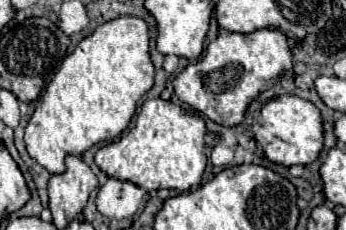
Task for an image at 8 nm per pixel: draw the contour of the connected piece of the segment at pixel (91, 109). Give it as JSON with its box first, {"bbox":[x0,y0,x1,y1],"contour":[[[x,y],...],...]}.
{"bbox":[23,17,155,175],"contour":[[[119,17],[119,19],[107,21],[107,23],[103,23],[103,25],[97,25],[97,27],[93,29],[93,33],[87,35],[87,37],[75,47],[75,51],[73,51],[71,55],[65,57],[65,61],[61,63],[61,69],[55,73],[55,77],[53,77],[51,83],[47,85],[47,89],[45,89],[45,93],[43,93],[39,105],[35,107],[35,113],[33,113],[31,121],[29,121],[27,127],[25,127],[25,137],[23,137],[23,141],[25,141],[27,153],[29,153],[31,159],[35,159],[41,167],[45,167],[51,175],[63,173],[63,169],[65,169],[63,159],[65,159],[67,155],[83,155],[83,153],[85,153],[87,149],[91,149],[93,145],[97,145],[97,143],[101,143],[101,141],[113,141],[113,139],[117,139],[117,137],[127,129],[127,125],[129,125],[133,113],[137,111],[139,99],[153,87],[153,77],[155,77],[155,67],[153,67],[153,63],[151,63],[151,59],[149,59],[149,27],[147,27],[147,23],[145,23],[143,19],[139,19],[139,17]]]}

